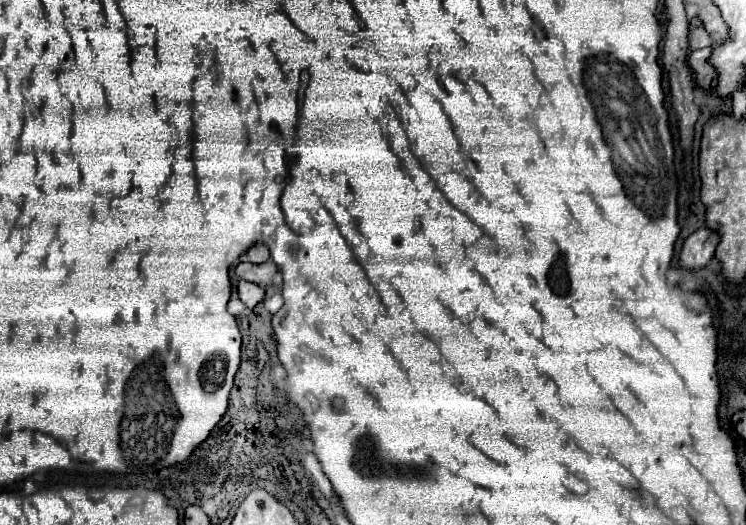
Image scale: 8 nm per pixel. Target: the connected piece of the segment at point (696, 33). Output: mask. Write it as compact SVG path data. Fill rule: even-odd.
M692 19L690 21L690 41L688 41L690 51L700 49L700 47L710 47L710 41L712 39L710 39L708 31L702 27L702 23L698 19Z

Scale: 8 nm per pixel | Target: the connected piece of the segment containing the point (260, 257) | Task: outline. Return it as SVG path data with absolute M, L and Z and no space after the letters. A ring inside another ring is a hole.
M254 243L242 257L240 261L250 261L250 263L264 263L270 259L270 251L264 243Z

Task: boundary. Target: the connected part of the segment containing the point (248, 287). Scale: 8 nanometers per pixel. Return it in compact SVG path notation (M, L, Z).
M248 281L238 283L238 293L240 293L240 299L246 303L246 307L250 309L256 307L264 299L264 287L248 283Z

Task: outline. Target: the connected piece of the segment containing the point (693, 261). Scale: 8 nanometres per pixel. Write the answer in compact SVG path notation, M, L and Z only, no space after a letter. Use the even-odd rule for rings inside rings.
M700 227L696 233L692 233L684 241L678 265L688 271L698 271L698 269L706 267L714 255L716 245L718 245L718 235L710 233L710 229L706 229L706 227ZM710 235L712 235L712 251L710 251Z

